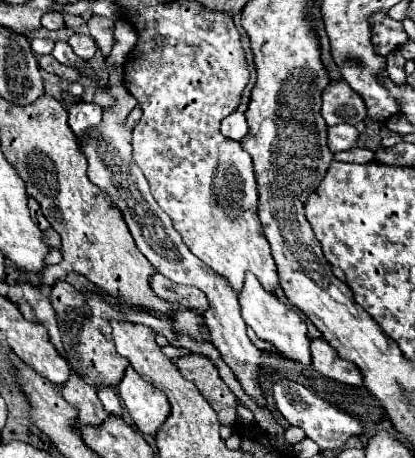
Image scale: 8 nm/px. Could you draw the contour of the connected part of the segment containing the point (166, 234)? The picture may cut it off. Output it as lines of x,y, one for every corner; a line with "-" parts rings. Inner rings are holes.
111,86
109,90
115,96
117,104
111,110
105,110
103,126
93,130
89,134
89,138
81,140
81,146
83,146
87,162
89,162
87,176
93,184
97,184
103,192
107,192
111,196
111,200
119,206
119,210
123,212
123,218
135,238
137,248
153,264
153,268
157,272
161,272
175,284
195,286
205,292
205,296
209,300
209,308
205,310
203,316
205,316
205,324
211,334
209,336
211,342
221,352
221,358
233,370
233,374
239,380
239,384
243,386
243,390
257,404
265,406
263,388
259,388
261,358
259,358
259,350
247,338
247,332
245,332
247,326
239,312
241,308
239,308
237,294
233,294
233,290
229,290
229,284
215,270
211,270
193,252
189,252
189,248
183,244
179,232
173,228
171,218
159,208
159,204
151,196
149,182
145,180
141,170
131,160
131,132
127,128
123,128
123,120
127,118
127,114
135,108
138,102
123,86

